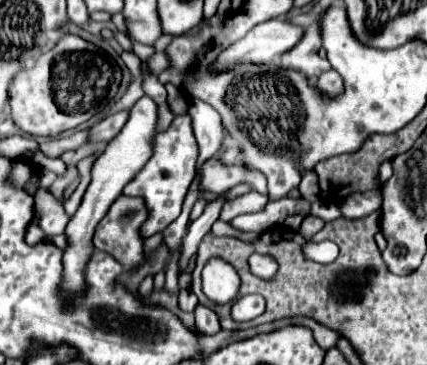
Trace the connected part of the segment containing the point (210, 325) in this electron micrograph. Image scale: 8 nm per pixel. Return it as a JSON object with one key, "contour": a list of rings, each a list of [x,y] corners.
{"contour":[[[196,305],[194,309],[194,315],[196,315],[196,325],[198,329],[204,333],[204,335],[214,335],[220,331],[220,321],[218,321],[218,315],[206,307],[206,305]]]}

